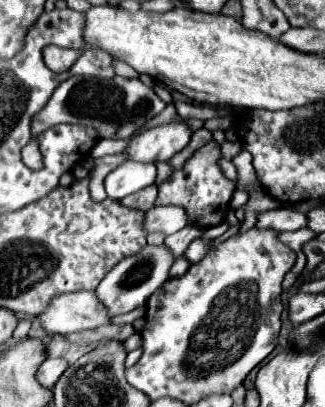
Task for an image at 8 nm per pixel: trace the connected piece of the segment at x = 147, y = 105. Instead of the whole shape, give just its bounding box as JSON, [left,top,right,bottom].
[22,76,165,170]

